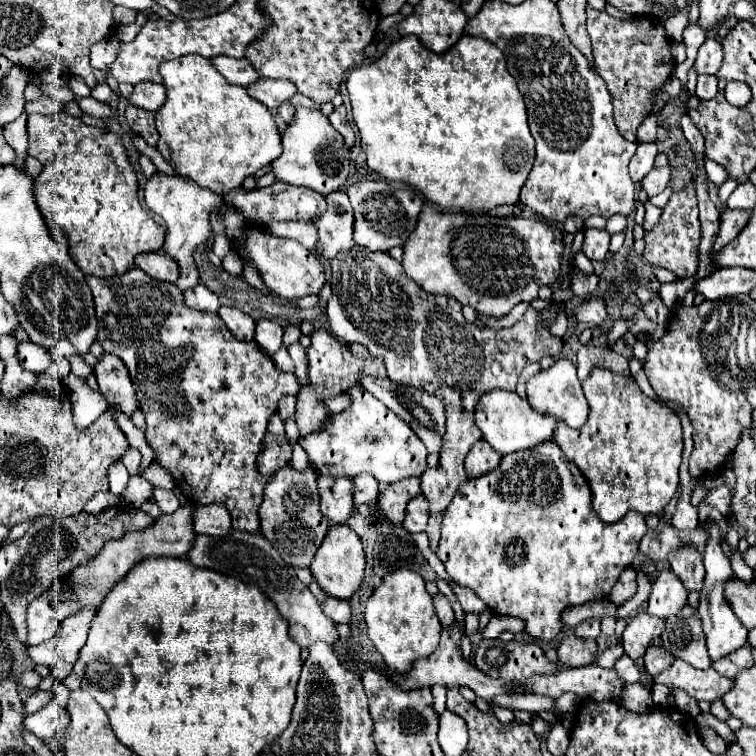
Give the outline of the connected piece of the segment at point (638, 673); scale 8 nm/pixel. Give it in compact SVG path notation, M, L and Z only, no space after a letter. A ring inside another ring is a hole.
M622 655L618 661L616 661L616 673L618 677L624 681L624 683L640 683L640 677L646 675L644 669L640 669L632 659L628 659L628 655Z

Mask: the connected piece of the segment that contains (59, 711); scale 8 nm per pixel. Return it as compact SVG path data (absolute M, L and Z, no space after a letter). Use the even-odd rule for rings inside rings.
M56 681L52 689L52 701L40 709L38 713L32 713L24 719L24 727L34 733L42 741L58 741L60 733L66 731L70 719L66 711L66 701L68 701L68 689L64 683Z

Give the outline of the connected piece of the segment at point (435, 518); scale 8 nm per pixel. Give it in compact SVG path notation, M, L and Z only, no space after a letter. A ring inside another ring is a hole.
M430 515L428 519L428 539L430 539L430 549L436 553L438 551L438 539L440 539L440 523L442 523L442 515Z

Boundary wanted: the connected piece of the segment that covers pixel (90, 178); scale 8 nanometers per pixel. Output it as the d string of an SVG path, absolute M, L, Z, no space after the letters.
M60 111L56 115L28 115L28 155L30 157L36 157L42 163L42 167L44 167L42 173L36 177L36 183L34 183L34 199L36 199L36 205L38 205L40 213L44 215L44 219L48 223L56 223L64 231L64 235L70 241L70 255L74 257L74 261L82 269L82 273L94 275L94 277L116 277L116 275L124 275L128 269L134 267L134 257L136 255L150 253L150 251L160 251L162 249L166 231L154 221L154 217L150 213L146 213L146 209L142 207L142 203L138 199L136 173L134 173L134 167L128 163L126 149L124 149L124 145L122 145L122 141L120 141L118 135L114 135L110 131L88 127L86 123L82 123L82 119L70 117L66 111Z

